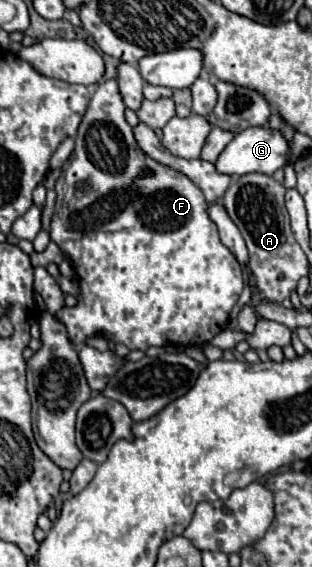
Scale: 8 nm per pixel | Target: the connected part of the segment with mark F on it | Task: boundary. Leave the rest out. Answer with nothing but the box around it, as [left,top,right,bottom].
[51,80,243,352]

